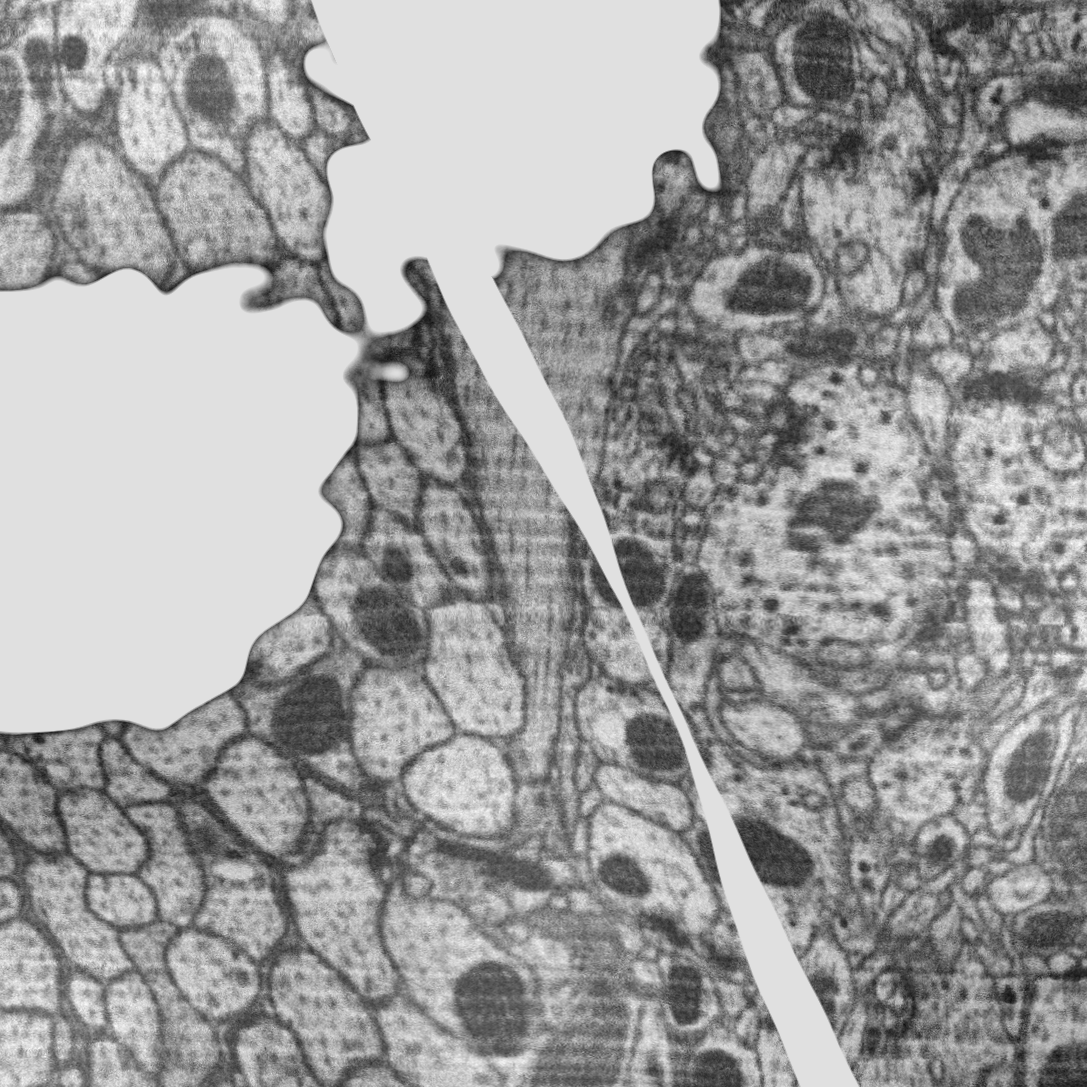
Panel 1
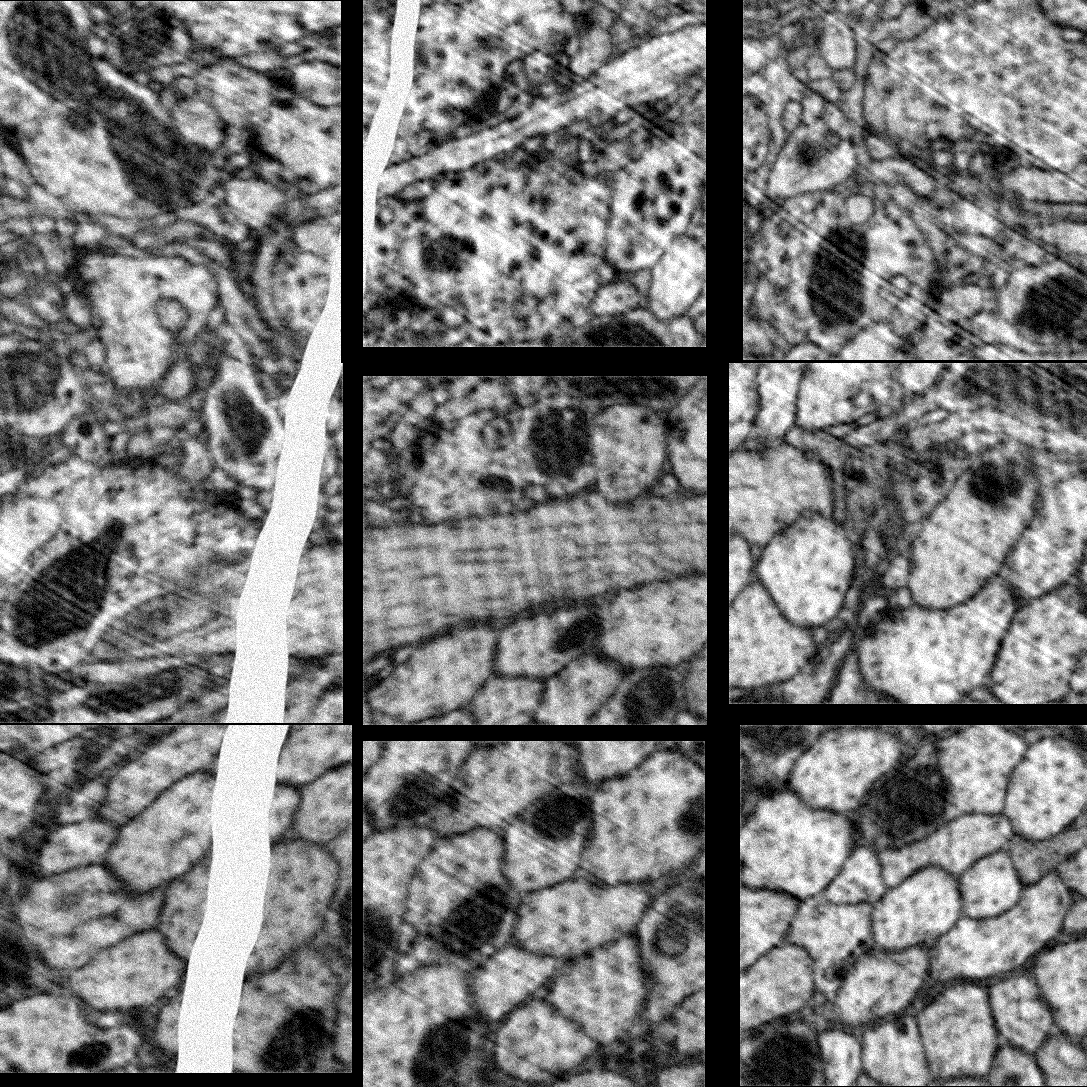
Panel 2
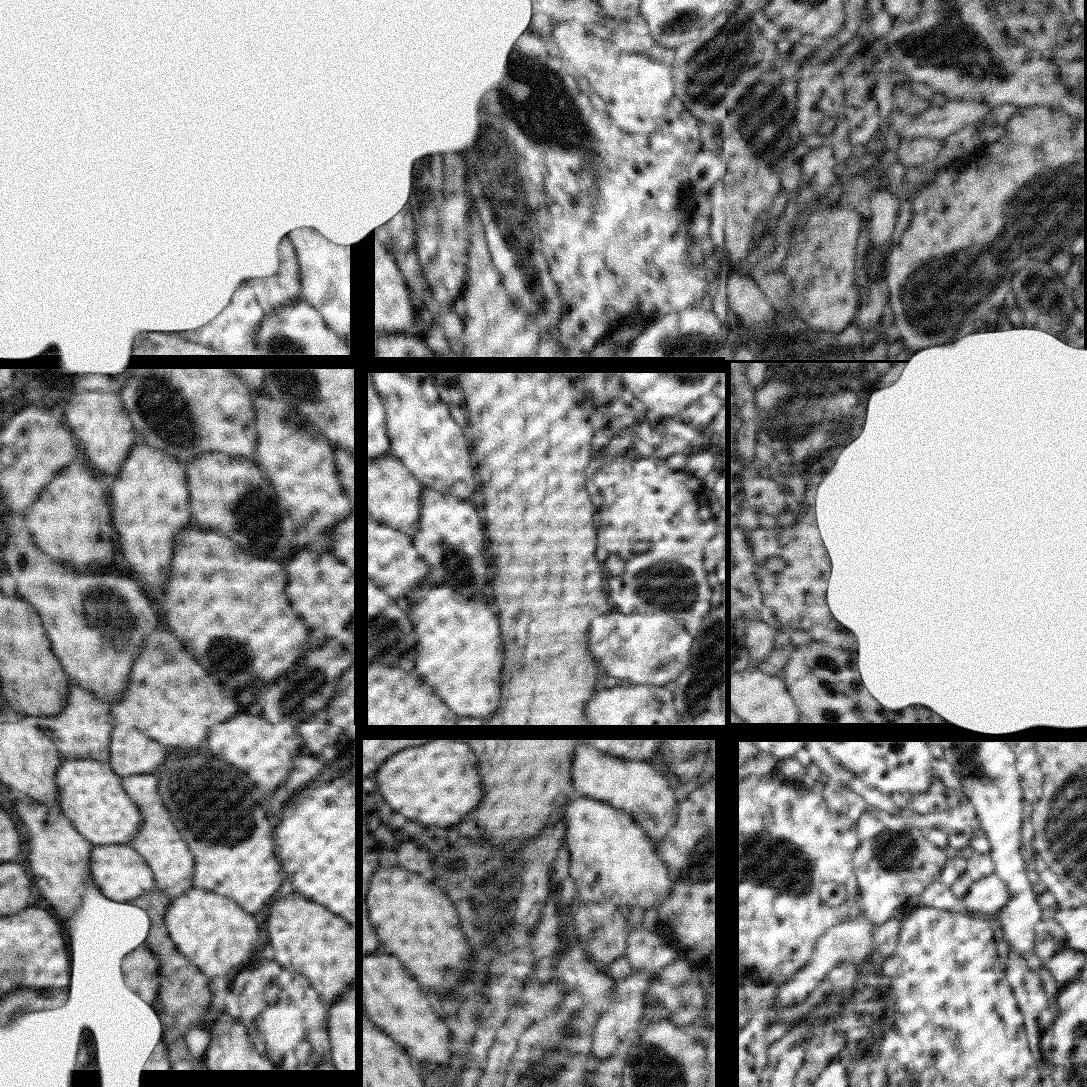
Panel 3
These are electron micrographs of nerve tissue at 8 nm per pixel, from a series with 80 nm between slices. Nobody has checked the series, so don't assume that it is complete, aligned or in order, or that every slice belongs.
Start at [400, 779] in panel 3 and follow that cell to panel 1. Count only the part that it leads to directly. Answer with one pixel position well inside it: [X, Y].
[469, 785]

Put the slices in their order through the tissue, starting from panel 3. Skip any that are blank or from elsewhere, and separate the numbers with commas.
3, 2, 1

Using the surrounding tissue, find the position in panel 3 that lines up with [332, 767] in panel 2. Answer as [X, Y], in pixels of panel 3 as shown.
[307, 272]

